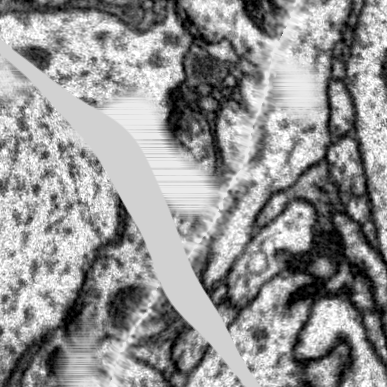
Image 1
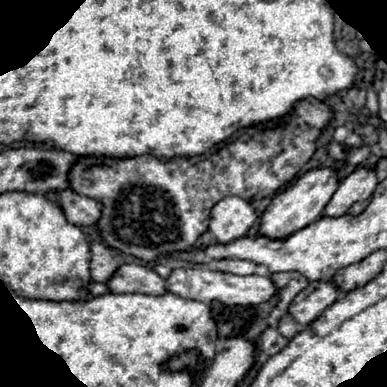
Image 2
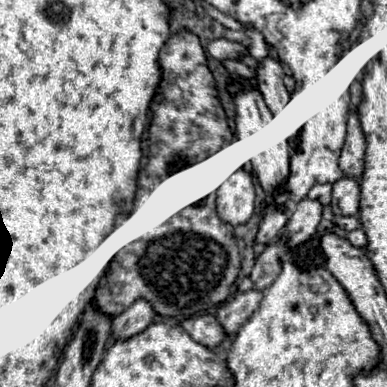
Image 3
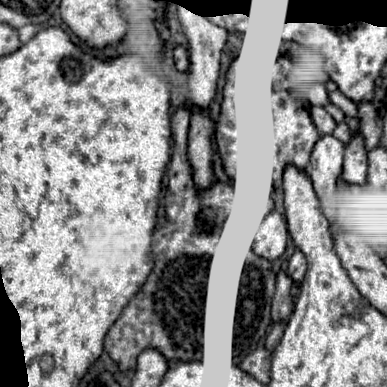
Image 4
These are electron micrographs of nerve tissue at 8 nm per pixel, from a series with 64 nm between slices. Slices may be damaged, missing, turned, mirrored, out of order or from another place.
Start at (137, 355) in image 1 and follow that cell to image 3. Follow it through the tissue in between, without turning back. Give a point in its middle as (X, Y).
(205, 331)

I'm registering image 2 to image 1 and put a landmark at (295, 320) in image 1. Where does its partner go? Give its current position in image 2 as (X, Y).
(177, 341)

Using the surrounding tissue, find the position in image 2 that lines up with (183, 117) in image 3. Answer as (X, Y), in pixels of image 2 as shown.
(255, 155)

